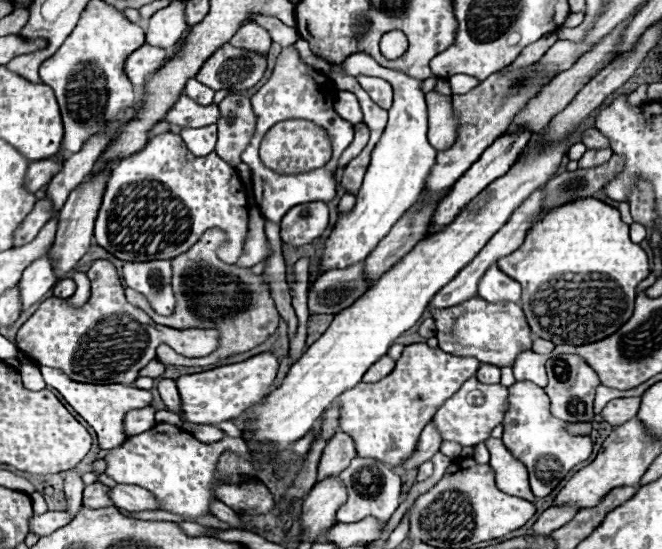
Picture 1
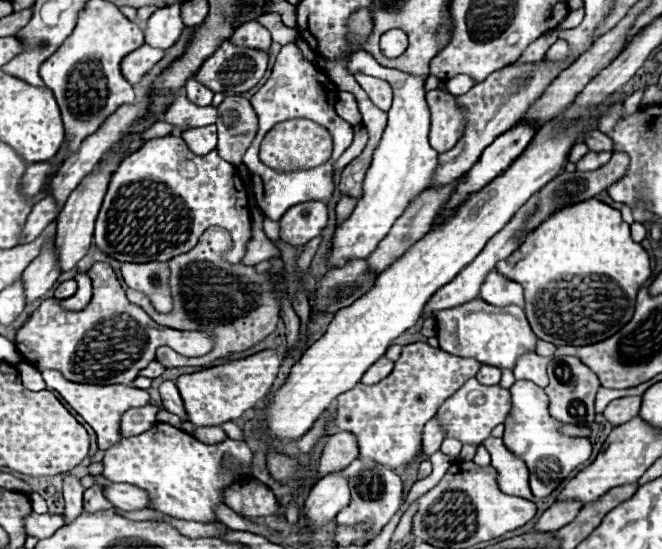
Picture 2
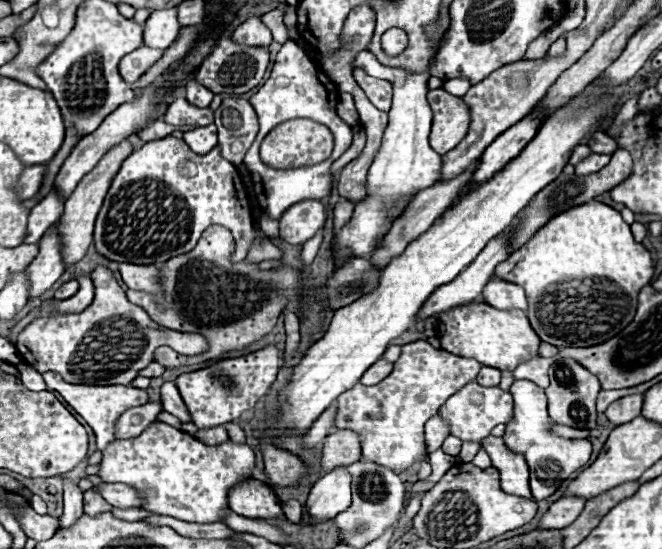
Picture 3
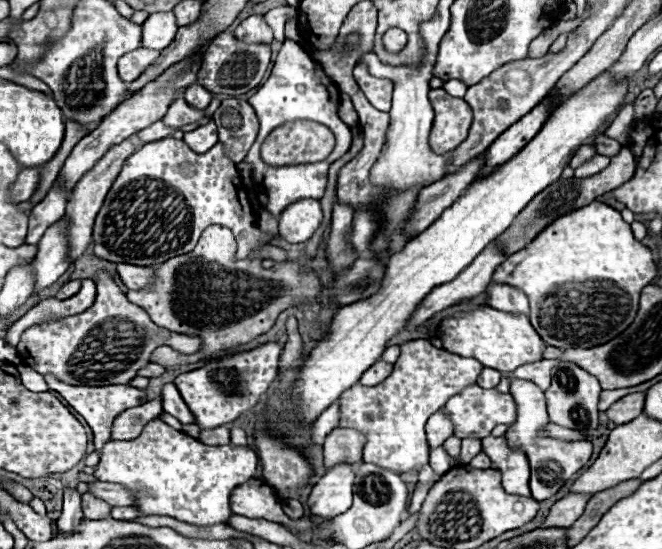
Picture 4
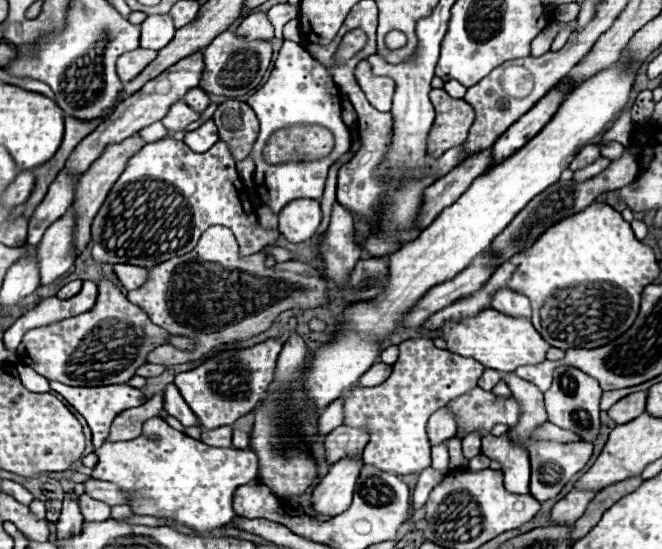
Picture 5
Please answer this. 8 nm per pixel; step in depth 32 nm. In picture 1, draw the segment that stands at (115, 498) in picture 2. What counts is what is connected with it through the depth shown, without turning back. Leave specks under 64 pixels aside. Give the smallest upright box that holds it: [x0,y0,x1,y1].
[110,484,160,512]

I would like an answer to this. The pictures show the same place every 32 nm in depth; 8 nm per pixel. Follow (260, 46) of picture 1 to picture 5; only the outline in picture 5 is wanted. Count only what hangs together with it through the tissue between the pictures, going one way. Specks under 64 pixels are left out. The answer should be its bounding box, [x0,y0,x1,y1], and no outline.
[236,12,274,42]

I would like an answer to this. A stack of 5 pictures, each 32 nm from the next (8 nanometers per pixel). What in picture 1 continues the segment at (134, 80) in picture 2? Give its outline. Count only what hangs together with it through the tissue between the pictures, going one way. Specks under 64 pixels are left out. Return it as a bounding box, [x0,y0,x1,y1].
[124,44,168,86]

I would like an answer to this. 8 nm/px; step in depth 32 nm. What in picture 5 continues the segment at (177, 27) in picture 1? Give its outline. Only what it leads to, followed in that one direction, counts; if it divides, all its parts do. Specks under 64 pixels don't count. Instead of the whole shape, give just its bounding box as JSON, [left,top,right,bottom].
[140,14,176,50]

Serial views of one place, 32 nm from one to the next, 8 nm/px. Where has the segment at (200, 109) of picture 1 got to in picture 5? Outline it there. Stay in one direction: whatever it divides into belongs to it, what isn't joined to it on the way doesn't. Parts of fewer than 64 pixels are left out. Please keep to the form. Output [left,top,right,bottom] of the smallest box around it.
[162,100,200,136]

